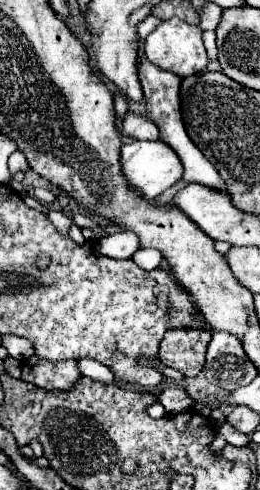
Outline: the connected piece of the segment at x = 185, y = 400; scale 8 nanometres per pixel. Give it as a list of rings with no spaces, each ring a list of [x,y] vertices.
[[[166,388],[160,396],[158,396],[160,404],[166,408],[168,414],[180,414],[180,412],[186,412],[194,406],[194,400],[188,396],[186,390],[182,388]]]

